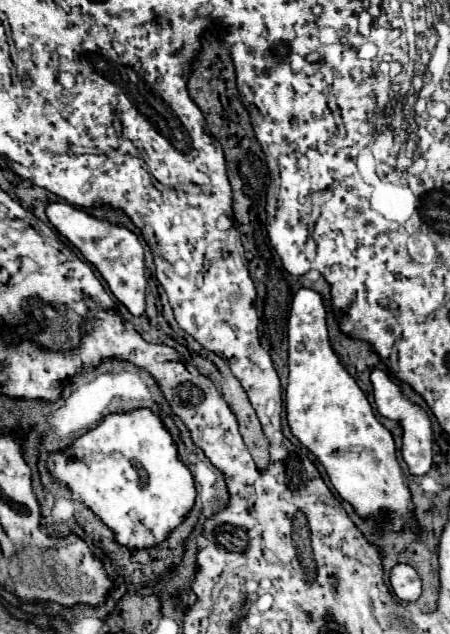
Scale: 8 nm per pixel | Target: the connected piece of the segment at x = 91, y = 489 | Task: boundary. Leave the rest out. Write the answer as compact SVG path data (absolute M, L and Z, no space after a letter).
M149 408L107 414L99 426L87 430L65 450L53 450L47 454L47 470L55 482L71 490L85 506L95 512L103 524L111 528L117 544L127 546L129 550L155 548L165 542L169 532L175 530L193 510L197 498L191 468L181 462L171 432L165 428L159 414Z

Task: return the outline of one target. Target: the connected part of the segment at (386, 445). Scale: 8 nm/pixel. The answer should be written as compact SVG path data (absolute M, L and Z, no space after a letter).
M299 288L291 304L289 316L289 384L287 384L287 424L293 436L315 454L315 458L323 464L329 474L331 484L339 492L343 500L347 500L357 516L363 520L373 520L385 532L415 532L419 534L419 524L415 518L415 504L411 492L407 488L403 470L397 462L395 442L391 432L375 418L365 394L357 386L357 382L347 374L347 370L339 364L329 338L327 338L327 324L325 324L325 308L319 292L311 288Z

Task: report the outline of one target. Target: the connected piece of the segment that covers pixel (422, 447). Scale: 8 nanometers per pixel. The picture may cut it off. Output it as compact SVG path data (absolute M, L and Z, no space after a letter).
M373 368L371 372L371 382L373 382L373 392L375 392L375 404L377 404L377 412L385 418L393 418L397 422L401 422L403 426L403 446L401 446L401 454L403 460L409 466L409 472L415 476L423 476L431 470L433 464L433 452L431 452L431 444L433 444L433 432L431 432L431 422L429 416L415 406L409 398L405 398L399 390L399 386L379 368Z

